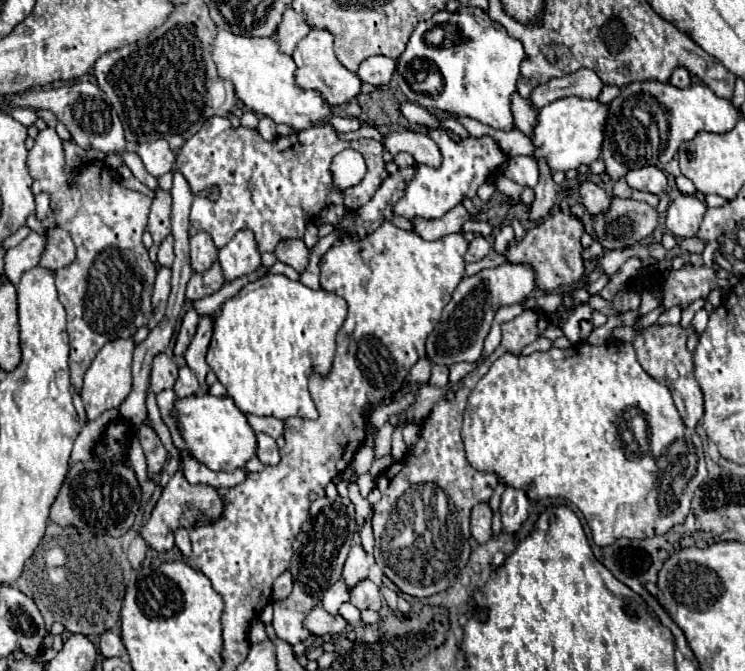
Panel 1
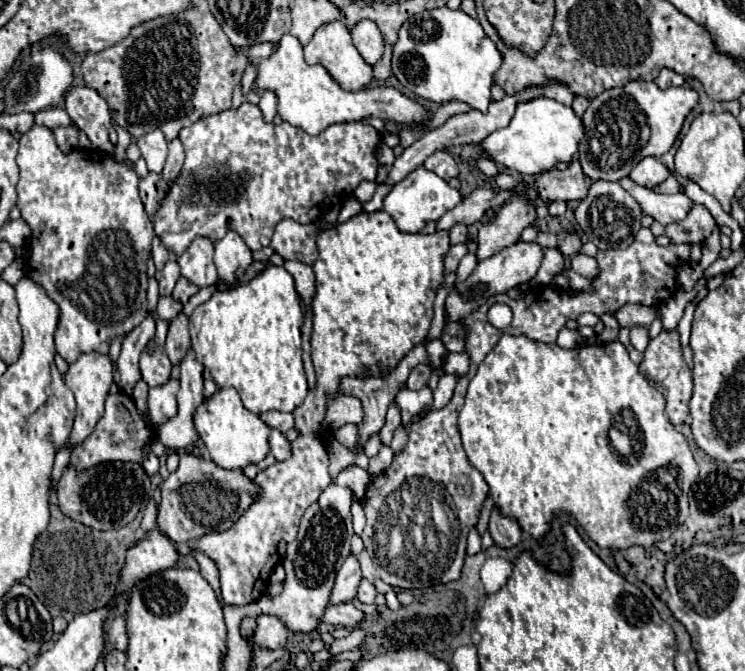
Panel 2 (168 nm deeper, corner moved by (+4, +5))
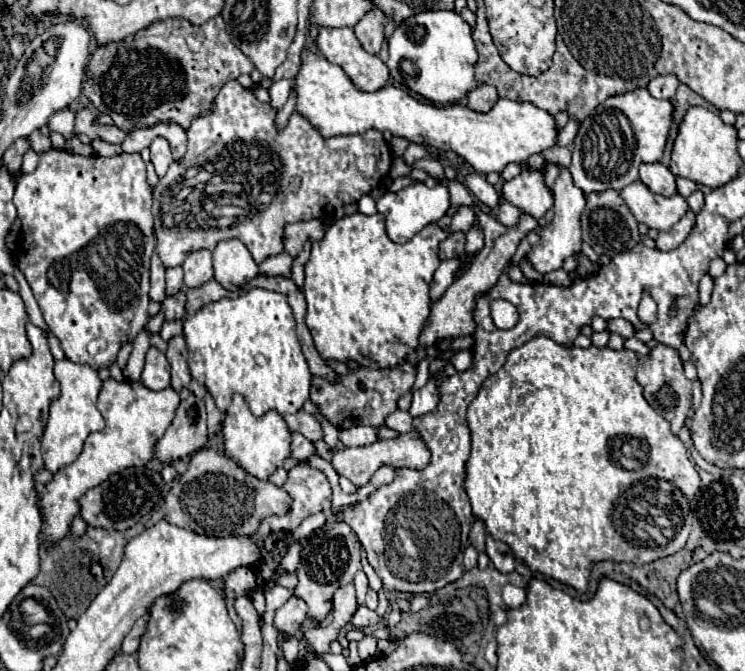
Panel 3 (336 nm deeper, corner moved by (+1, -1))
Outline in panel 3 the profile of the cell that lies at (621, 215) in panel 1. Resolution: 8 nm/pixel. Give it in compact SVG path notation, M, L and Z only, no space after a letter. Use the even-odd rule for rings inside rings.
M615 189L587 195L587 205L585 205L585 211L581 213L581 229L583 229L583 241L587 241L597 255L613 257L621 251L635 247L641 241L639 223L629 211L627 203L621 199L619 191Z

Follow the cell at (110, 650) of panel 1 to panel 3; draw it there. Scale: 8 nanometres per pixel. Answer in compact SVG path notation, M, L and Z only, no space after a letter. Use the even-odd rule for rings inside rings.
M149 615L139 617L139 619L135 621L135 625L131 627L131 631L125 635L123 645L121 645L121 651L123 651L123 653L129 653L129 655L135 655L135 653L137 653L137 649L139 649L139 639L141 639L145 627L147 627L147 619L149 619Z

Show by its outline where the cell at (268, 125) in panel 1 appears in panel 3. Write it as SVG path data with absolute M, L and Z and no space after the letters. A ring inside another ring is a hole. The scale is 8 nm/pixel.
M287 79L273 81L273 85L269 87L269 97L271 97L269 105L271 105L275 111L279 111L279 109L285 105L285 101L289 99L289 91L291 91L291 81L287 81Z

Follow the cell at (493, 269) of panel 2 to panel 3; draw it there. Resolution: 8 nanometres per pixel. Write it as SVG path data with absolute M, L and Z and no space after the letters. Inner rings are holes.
M561 167L561 175L559 175L559 179L553 185L553 195L555 195L555 207L553 207L555 217L553 217L553 221L547 227L541 229L539 243L535 247L531 247L531 251L525 255L527 263L535 271L539 271L541 275L551 273L555 269L561 269L561 265L563 265L563 261L567 257L571 257L573 253L581 251L581 225L579 225L579 215L581 215L581 211L585 207L585 195L583 195L583 191L579 191L571 183L571 175L569 175L569 171L565 167Z

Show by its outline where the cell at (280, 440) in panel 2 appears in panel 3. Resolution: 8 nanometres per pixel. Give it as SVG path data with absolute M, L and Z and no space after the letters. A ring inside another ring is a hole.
M293 433L293 435L289 437L289 457L299 459L299 461L305 461L305 459L309 459L313 453L315 453L315 447L313 447L313 443L311 443L309 439L305 439L305 437L299 435L299 433Z

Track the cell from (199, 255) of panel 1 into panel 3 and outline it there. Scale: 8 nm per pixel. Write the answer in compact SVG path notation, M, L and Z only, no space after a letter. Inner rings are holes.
M193 251L181 265L185 271L187 287L201 287L213 279L213 255L211 251Z

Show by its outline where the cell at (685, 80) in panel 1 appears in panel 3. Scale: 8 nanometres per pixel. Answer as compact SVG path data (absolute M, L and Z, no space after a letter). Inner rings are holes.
M659 75L649 83L649 93L657 99L673 99L681 81L675 75Z

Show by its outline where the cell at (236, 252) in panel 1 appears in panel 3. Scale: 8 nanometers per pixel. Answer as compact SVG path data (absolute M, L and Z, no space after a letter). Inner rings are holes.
M239 239L221 241L215 247L213 267L215 281L219 281L227 291L239 291L259 273L257 263Z

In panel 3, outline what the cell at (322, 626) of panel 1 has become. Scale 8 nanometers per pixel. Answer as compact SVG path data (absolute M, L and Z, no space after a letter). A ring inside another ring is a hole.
M361 605L361 607L357 607L357 611L355 611L353 619L351 619L351 625L359 627L359 629L371 629L371 627L377 627L379 621L381 619L377 617L375 611L371 611L365 605Z

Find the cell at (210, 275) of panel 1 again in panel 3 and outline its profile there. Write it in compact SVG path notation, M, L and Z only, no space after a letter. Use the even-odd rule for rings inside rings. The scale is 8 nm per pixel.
M181 289L179 293L175 293L175 295L167 297L167 299L163 301L163 307L165 307L165 317L167 317L167 321L185 317L185 315L187 315L187 311L185 311L185 305L187 305L187 295L185 295L185 291L183 291L183 289Z

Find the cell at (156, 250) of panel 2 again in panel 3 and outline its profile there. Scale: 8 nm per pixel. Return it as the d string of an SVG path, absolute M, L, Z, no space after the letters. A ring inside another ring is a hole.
M153 253L151 257L151 291L149 291L149 297L153 301L163 301L167 295L165 295L165 267L159 259L157 253Z

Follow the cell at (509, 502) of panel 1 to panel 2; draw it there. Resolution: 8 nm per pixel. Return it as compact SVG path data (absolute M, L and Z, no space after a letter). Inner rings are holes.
M496 509L492 511L490 515L490 523L488 523L488 531L494 539L494 543L502 549L508 549L508 547L514 547L520 543L520 527L516 521L500 515Z

